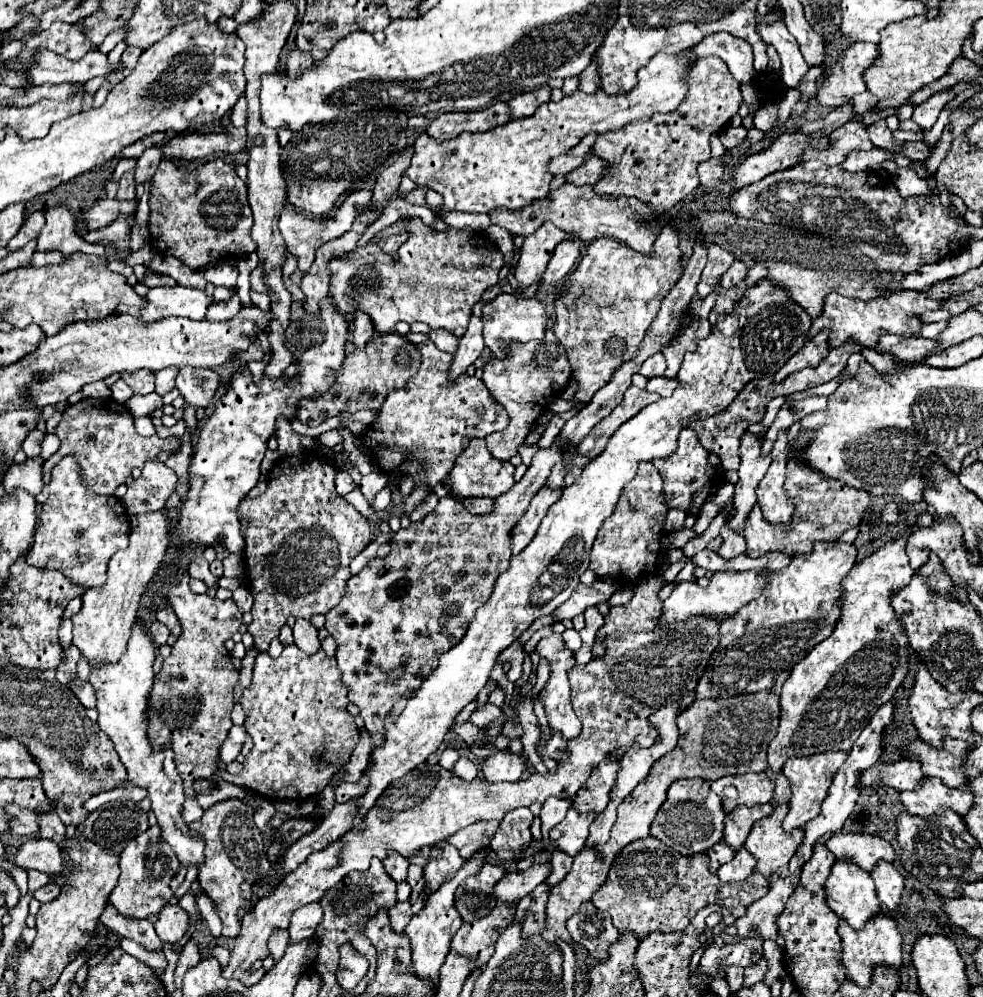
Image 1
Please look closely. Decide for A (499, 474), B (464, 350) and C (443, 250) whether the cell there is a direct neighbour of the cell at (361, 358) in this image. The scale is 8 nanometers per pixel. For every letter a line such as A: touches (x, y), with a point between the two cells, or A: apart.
A: apart
B: apart
C: touches (385, 333)

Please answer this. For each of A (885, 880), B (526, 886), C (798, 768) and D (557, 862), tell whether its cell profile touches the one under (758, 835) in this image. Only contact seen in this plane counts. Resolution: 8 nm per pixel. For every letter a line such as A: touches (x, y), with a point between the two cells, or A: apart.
A: apart
B: apart
C: touches (784, 818)
D: apart

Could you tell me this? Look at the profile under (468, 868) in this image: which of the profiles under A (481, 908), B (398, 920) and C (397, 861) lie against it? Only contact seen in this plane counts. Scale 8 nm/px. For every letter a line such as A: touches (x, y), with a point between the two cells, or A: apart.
A: touches (460, 886)
B: touches (407, 923)
C: apart

